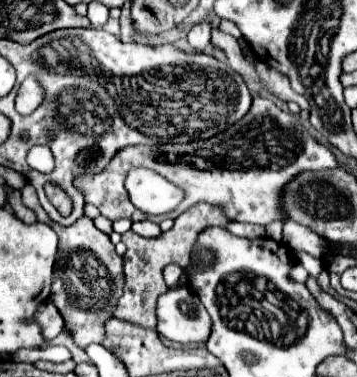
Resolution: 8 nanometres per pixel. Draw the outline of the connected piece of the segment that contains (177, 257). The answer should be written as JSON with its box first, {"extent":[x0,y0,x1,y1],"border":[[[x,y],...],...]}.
{"extent":[115,205,233,329],"border":[[[193,205],[185,213],[181,213],[175,219],[175,225],[161,233],[159,237],[139,237],[133,231],[123,233],[123,243],[127,245],[125,253],[125,291],[123,297],[119,299],[119,305],[115,309],[115,317],[129,321],[133,325],[143,325],[145,329],[155,329],[157,325],[157,315],[155,315],[155,301],[161,293],[167,291],[167,285],[163,281],[163,267],[169,263],[175,265],[187,265],[191,249],[199,237],[199,233],[207,227],[217,225],[217,227],[227,227],[233,223],[219,205]]]}

